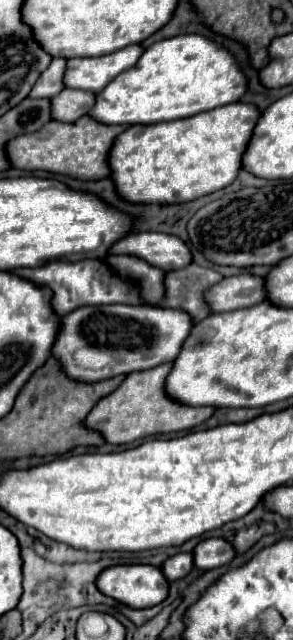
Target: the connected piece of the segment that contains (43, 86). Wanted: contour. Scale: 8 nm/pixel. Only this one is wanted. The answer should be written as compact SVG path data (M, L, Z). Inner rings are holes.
M64 57L52 59L48 71L44 71L44 75L38 79L38 83L32 89L30 97L54 97L62 89L66 89L64 71L66 71L66 59Z

